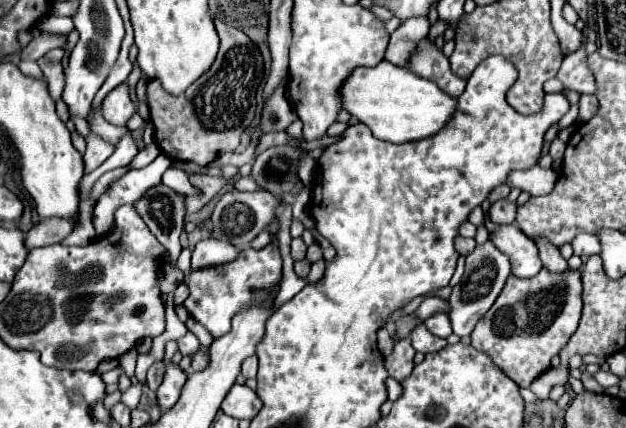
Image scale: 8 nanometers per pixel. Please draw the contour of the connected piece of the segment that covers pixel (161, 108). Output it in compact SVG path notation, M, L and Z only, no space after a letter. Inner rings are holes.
M215 20L221 38L219 54L213 66L185 94L171 96L159 80L149 80L147 102L155 126L155 142L163 154L183 162L207 166L225 152L235 152L243 130L255 118L255 92L263 78L263 58L259 48L241 30Z

